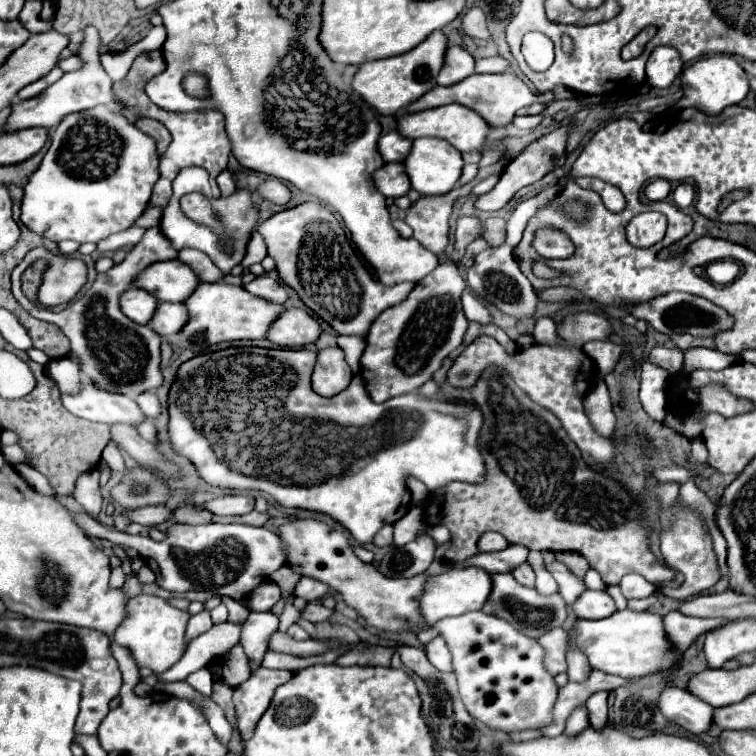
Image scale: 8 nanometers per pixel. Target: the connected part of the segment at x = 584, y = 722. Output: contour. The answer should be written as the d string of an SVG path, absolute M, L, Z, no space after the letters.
M580 706L576 712L572 712L572 716L566 722L566 732L568 736L576 736L580 734L584 728L588 726L588 710L584 710L584 706Z

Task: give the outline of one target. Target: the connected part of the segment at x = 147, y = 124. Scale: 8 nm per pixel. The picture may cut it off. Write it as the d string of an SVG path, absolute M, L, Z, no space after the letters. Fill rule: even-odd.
M138 118L134 124L136 124L138 130L142 130L144 134L148 134L148 136L152 136L152 138L156 140L160 154L168 148L168 144L170 144L170 134L168 134L168 130L166 130L158 120L152 120L152 118Z

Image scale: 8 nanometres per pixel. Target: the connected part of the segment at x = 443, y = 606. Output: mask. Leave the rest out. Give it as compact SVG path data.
M454 566L450 570L446 570L444 574L438 574L436 578L430 578L422 600L420 600L420 610L424 616L424 626L414 626L412 632L420 632L428 626L432 626L434 622L448 618L448 616L460 616L466 614L470 610L482 610L482 606L486 604L488 596L492 592L492 578L486 570L482 568L466 568L466 566Z

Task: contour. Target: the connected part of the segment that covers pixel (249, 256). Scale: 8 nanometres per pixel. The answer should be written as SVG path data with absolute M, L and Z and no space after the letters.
M254 232L250 242L248 242L248 252L246 252L246 258L244 258L242 266L250 268L252 264L262 262L264 256L266 256L266 242L264 242L264 238L258 232Z

